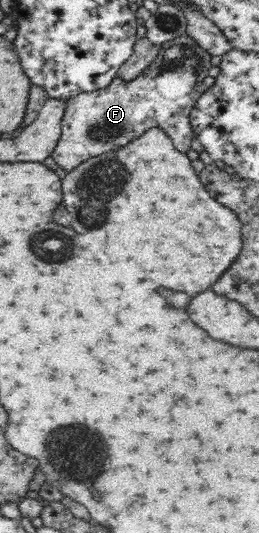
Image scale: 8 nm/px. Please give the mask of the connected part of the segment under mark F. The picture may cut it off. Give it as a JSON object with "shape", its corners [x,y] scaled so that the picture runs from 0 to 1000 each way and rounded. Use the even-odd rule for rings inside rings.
{"shape":[[[703,64],[656,75],[525,148],[471,152],[448,144],[394,167],[309,173],[270,184],[247,205],[236,251],[197,293],[228,313],[266,323],[340,296],[483,274],[583,238],[633,244],[680,280],[718,287],[753,257],[730,210],[799,171],[788,144],[807,141],[819,105],[726,64]]]}

